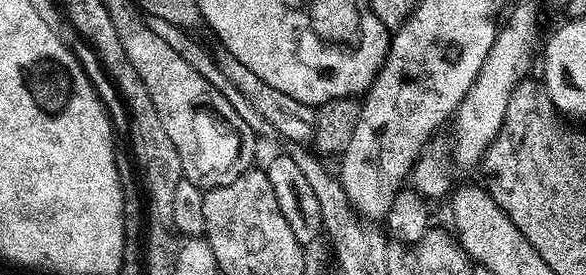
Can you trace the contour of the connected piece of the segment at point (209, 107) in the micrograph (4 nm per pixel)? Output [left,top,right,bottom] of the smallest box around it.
[122,23,257,191]

